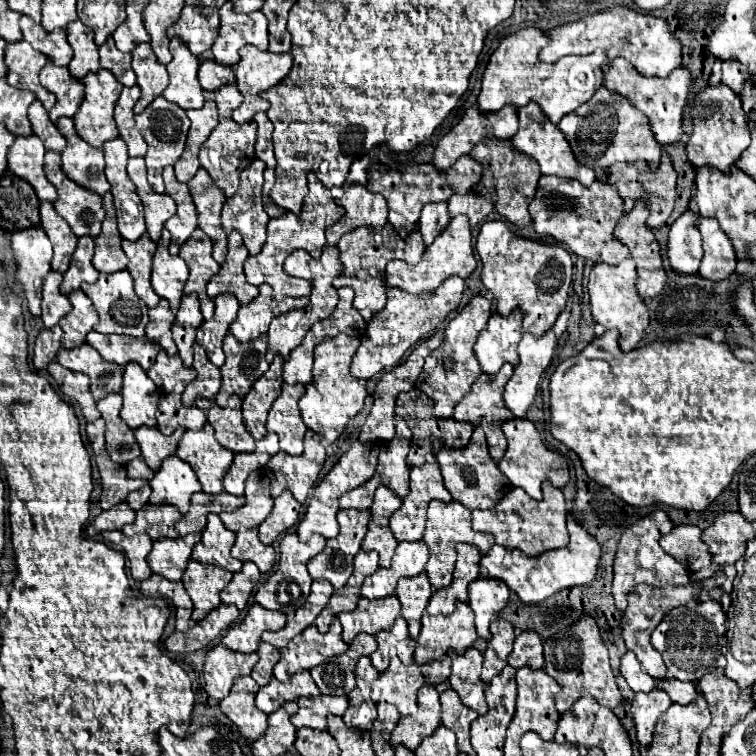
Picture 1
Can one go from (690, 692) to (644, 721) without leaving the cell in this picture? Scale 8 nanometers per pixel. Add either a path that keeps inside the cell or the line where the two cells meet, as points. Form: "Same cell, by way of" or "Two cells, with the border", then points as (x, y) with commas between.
Two cells, with the border (656, 687), (659, 688), (659, 690), (663, 690), (663, 692), (666, 692), (669, 695), (672, 705)

